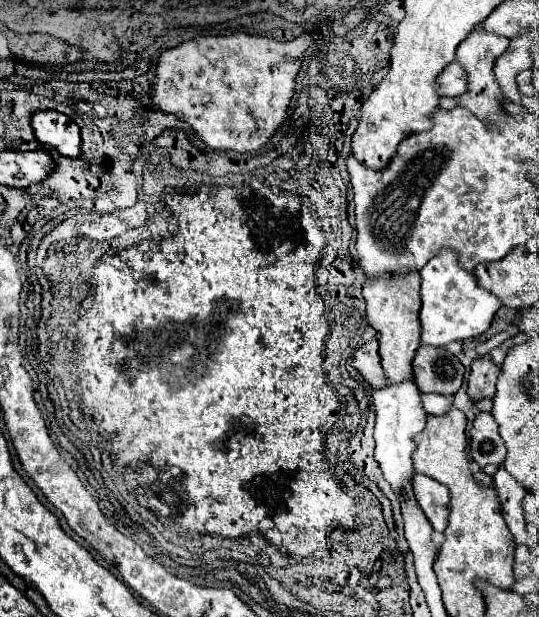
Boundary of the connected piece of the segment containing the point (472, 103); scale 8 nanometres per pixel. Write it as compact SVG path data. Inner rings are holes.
M475 30L467 36L467 40L463 40L459 46L457 46L457 56L455 56L455 62L459 62L463 66L463 70L467 72L469 76L469 84L467 84L467 90L463 96L457 96L457 106L461 108L467 108L471 110L477 118L485 120L489 114L495 114L497 108L501 106L499 98L505 98L501 88L493 75L493 62L497 56L501 56L505 52L505 48L509 46L509 40L503 38L503 36L495 36L495 34L487 34L487 32L481 32L481 30Z

